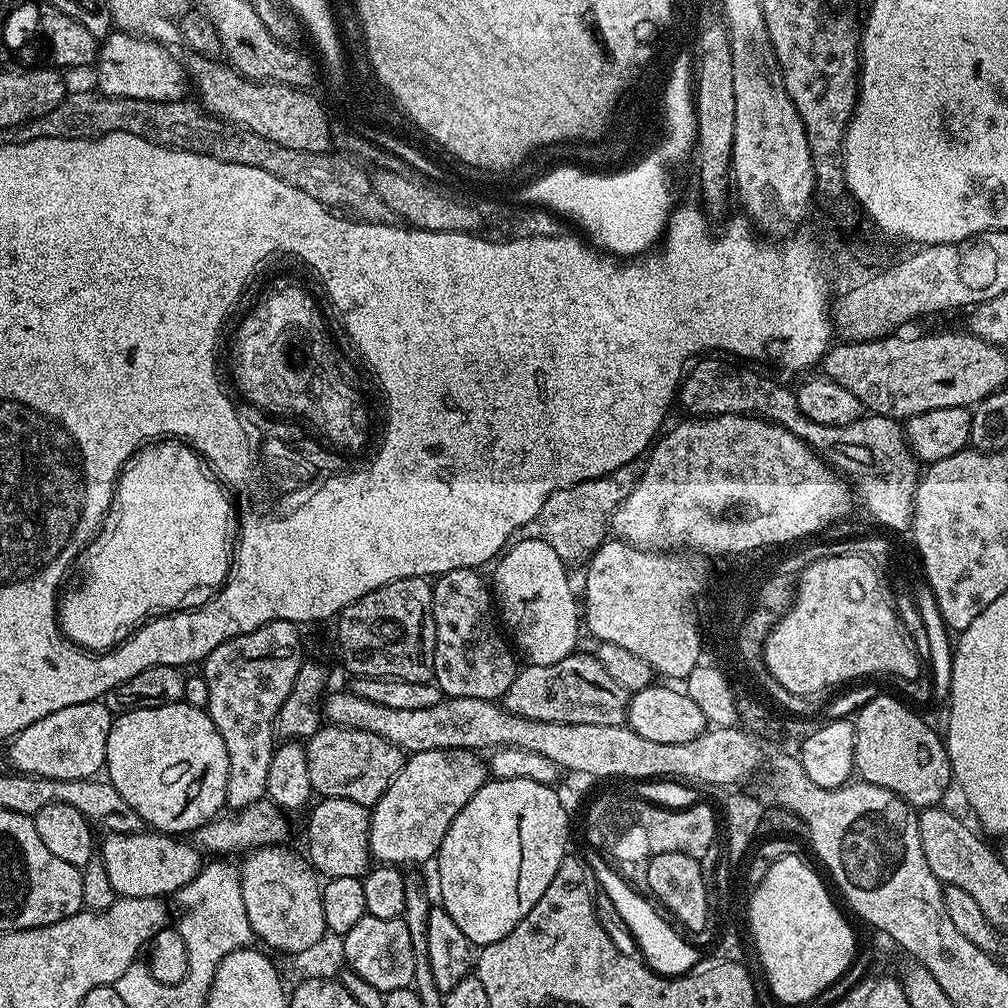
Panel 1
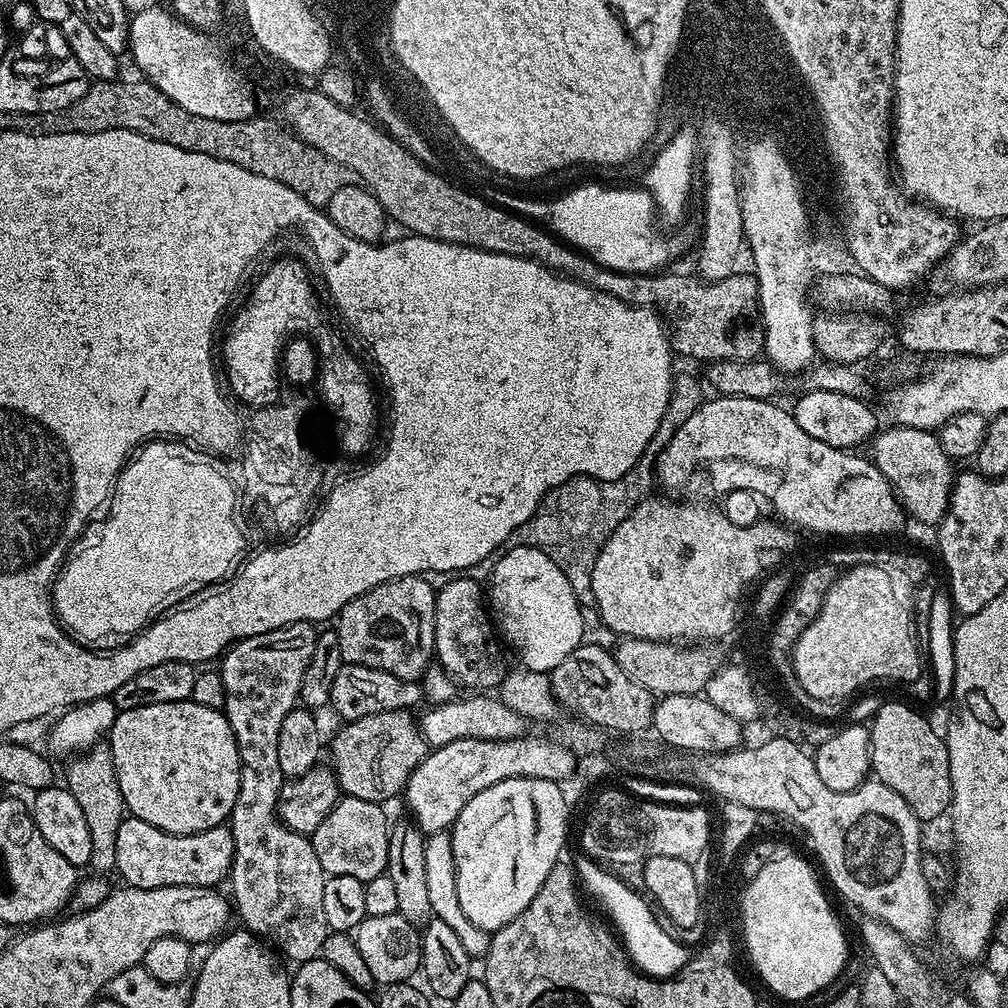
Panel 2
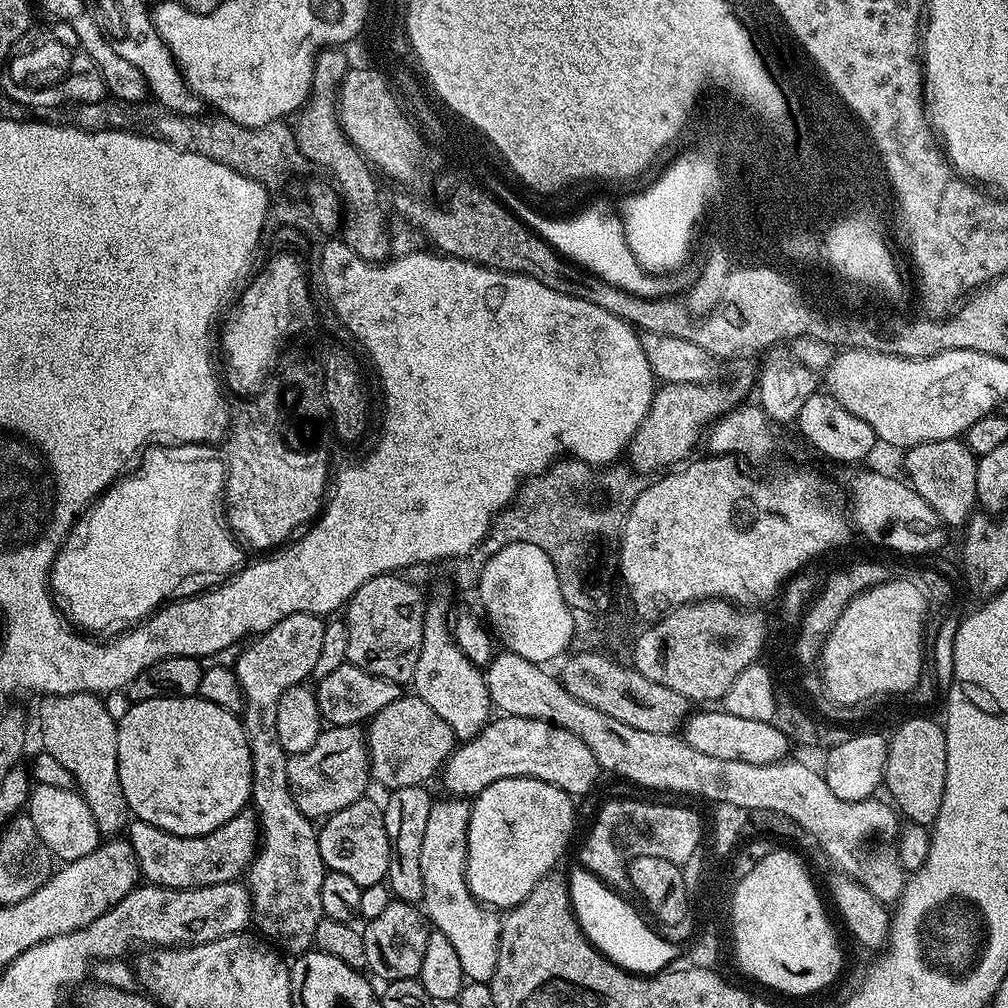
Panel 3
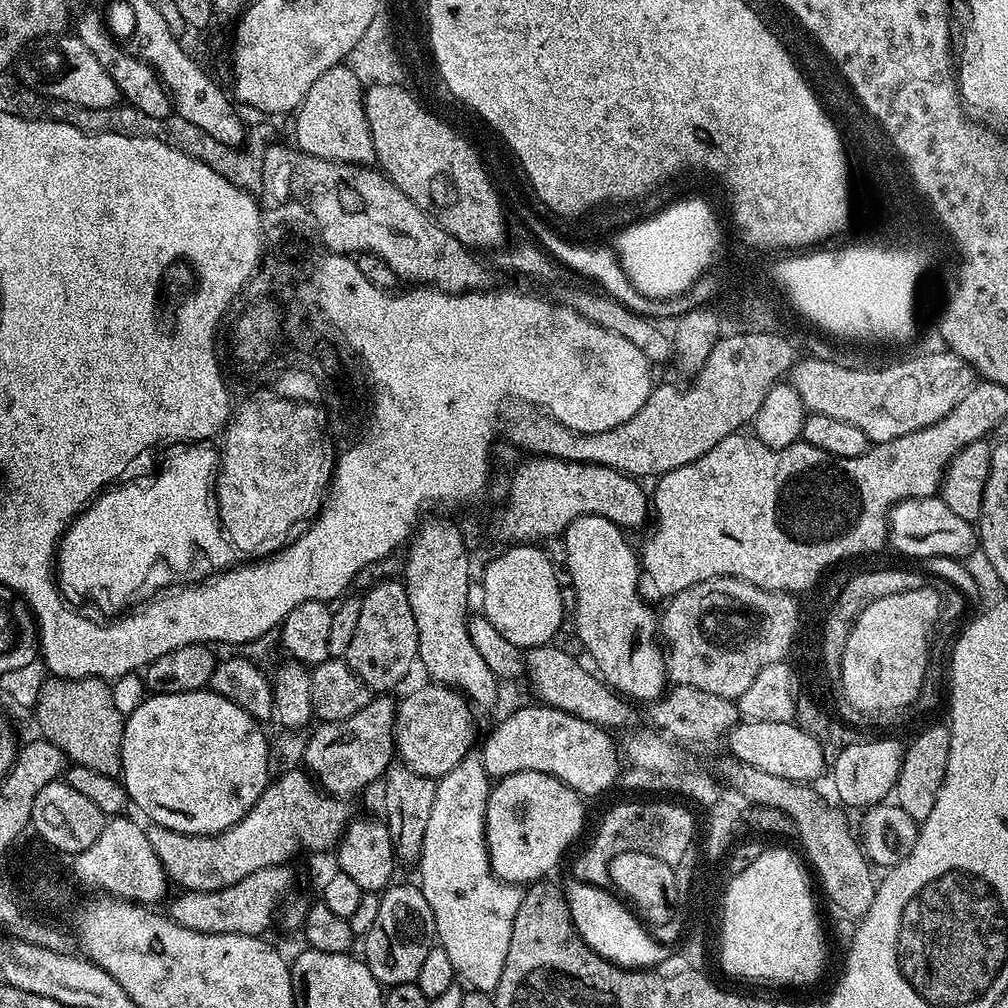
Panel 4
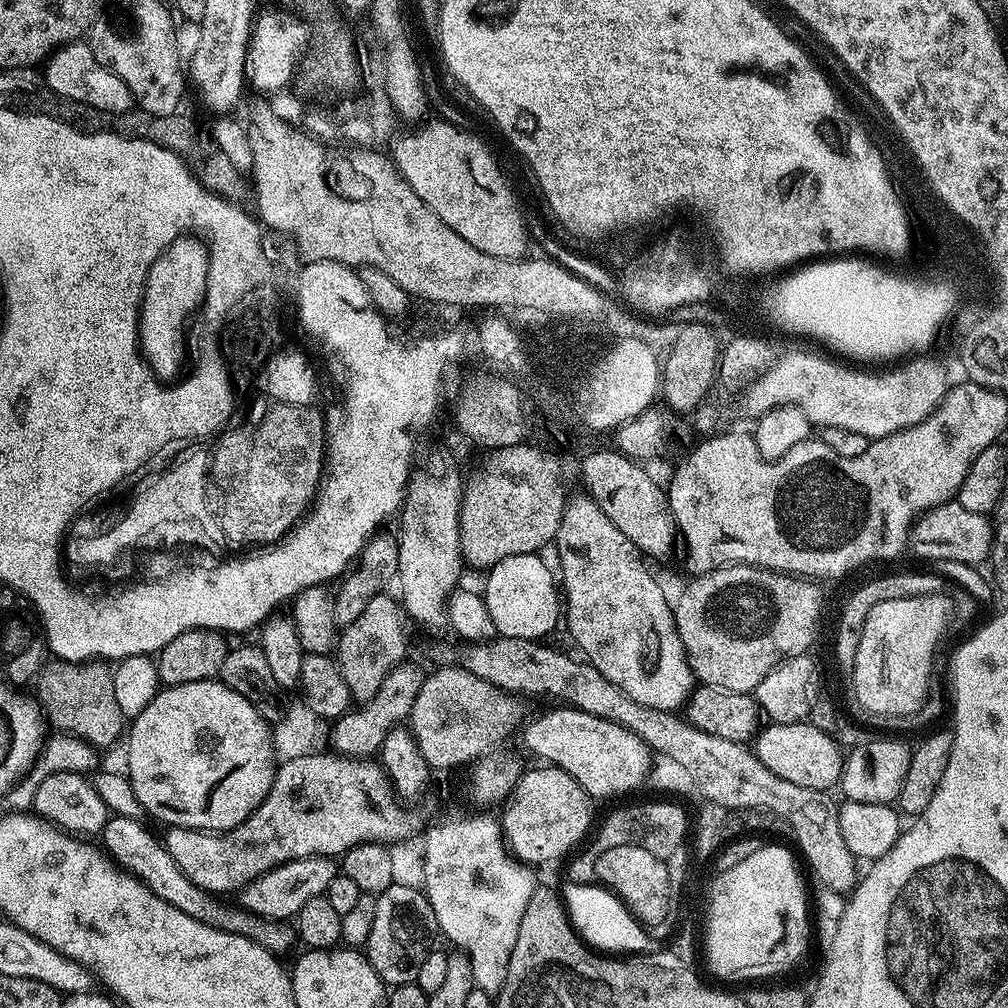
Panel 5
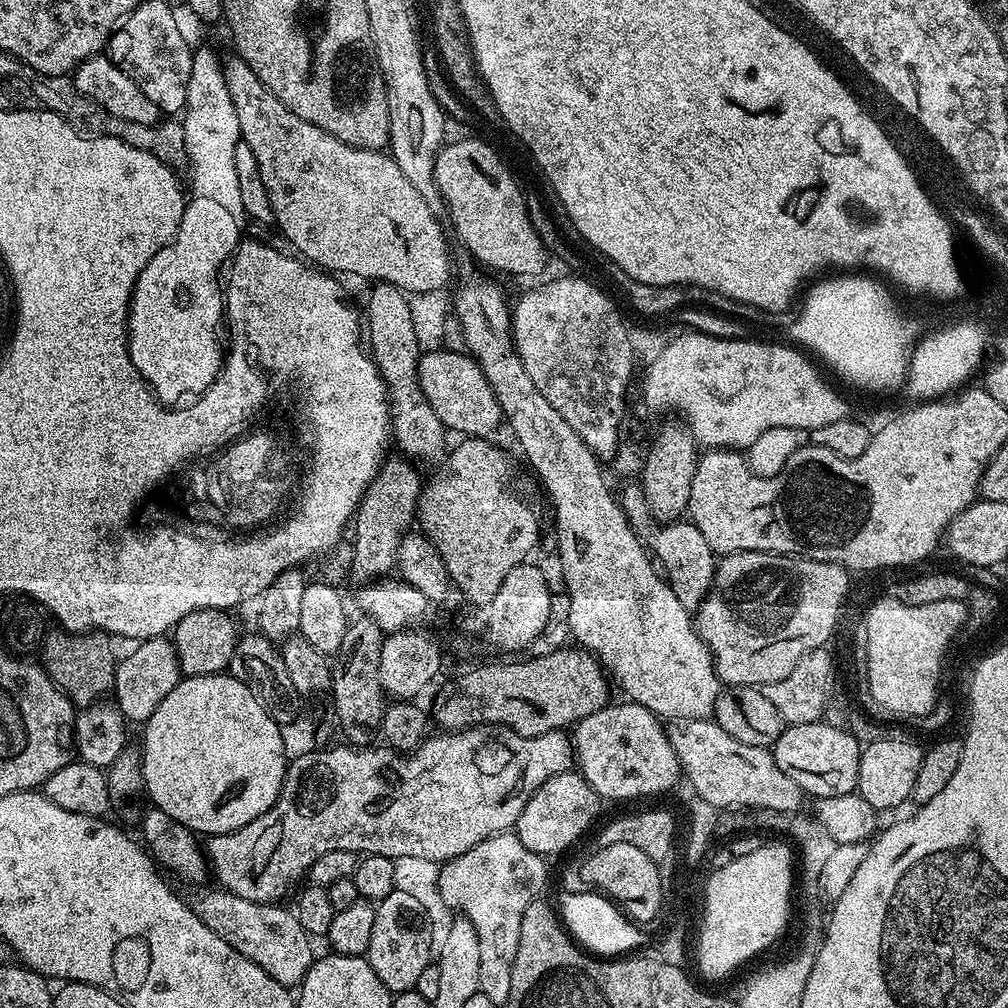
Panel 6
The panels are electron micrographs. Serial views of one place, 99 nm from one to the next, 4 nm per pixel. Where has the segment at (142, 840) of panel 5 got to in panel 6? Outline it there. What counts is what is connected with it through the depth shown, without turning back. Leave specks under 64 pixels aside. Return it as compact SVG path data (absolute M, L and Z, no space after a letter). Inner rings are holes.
M216 886L206 887L197 887L197 892L192 897L187 897L186 903L194 915L206 922L206 926L210 926L210 930L214 930L214 934L218 934L222 942L238 950L238 954L262 966L262 970L266 970L266 974L270 974L274 982L289 990L299 989L314 959L314 940L302 928L295 911L291 907L280 908L284 906L279 903L250 902L250 898L238 898L232 892Z

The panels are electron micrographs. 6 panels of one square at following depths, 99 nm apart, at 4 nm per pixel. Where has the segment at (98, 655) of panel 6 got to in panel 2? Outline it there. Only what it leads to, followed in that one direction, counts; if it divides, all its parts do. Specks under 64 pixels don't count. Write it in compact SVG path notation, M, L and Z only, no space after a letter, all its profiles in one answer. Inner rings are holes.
M96 744L87 749L85 754L86 756L75 757L68 762L70 764L64 784L77 799L78 806L81 807L82 814L85 815L86 824L90 828L89 869L96 874L110 874L115 871L117 862L115 843L117 842L118 828L126 815L124 799L121 788L118 786L111 749L105 745Z

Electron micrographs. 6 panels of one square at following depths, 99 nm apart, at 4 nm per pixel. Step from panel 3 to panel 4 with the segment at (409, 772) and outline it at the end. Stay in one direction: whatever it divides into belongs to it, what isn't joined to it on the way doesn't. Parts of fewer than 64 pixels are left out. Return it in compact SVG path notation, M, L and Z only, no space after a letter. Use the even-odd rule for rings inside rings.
M424 682L396 705L394 748L405 766L420 776L439 778L450 774L466 754L477 747L476 720L467 696L445 684Z

